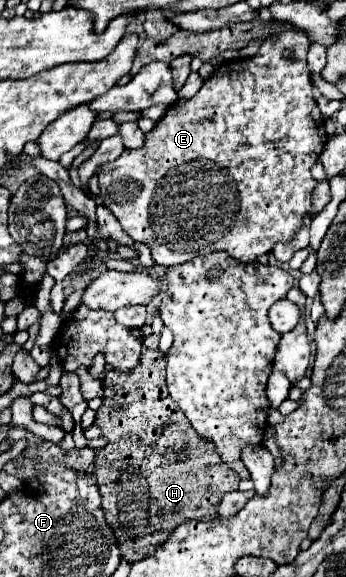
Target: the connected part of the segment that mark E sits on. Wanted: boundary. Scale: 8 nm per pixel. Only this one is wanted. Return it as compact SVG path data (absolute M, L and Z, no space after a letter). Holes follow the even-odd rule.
M284 24L282 40L270 40L270 44L262 44L254 58L220 64L216 68L214 76L202 84L200 92L194 98L178 100L176 104L172 104L168 108L166 116L156 124L156 128L150 134L146 134L146 144L140 150L124 150L118 160L102 166L102 172L98 174L98 178L100 178L104 206L118 218L124 232L132 240L150 246L150 252L152 252L152 258L156 264L170 268L170 266L184 264L196 256L206 256L210 252L220 252L220 250L228 252L238 262L254 262L262 254L268 254L274 244L290 242L304 226L304 216L310 216L310 218L316 216L316 208L312 206L312 192L318 182L310 176L310 168L318 162L318 158L324 150L324 144L328 140L328 134L324 130L324 116L320 114L320 108L316 106L316 102L312 98L312 80L310 80L310 72L306 68L308 48L310 48L308 36L304 32L294 30L290 24ZM288 48L294 50L294 54L292 54L292 58L286 60L282 54Z

